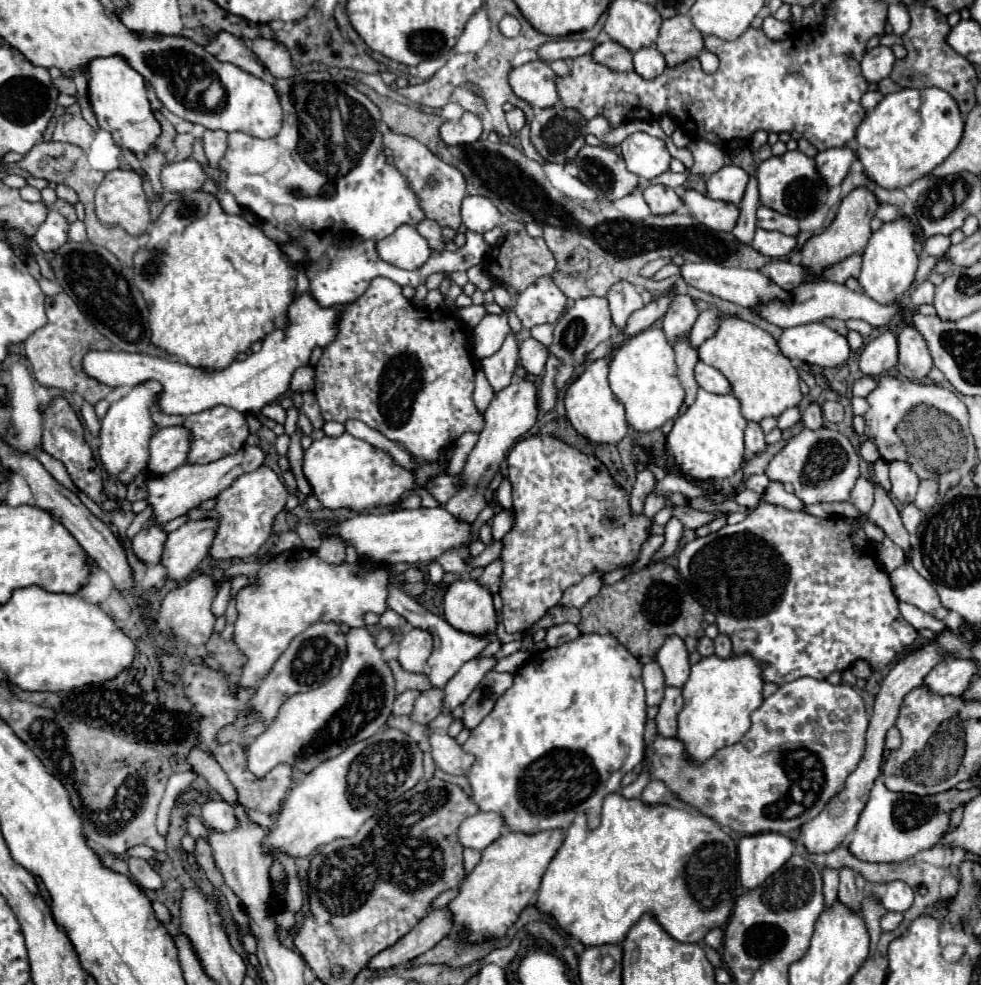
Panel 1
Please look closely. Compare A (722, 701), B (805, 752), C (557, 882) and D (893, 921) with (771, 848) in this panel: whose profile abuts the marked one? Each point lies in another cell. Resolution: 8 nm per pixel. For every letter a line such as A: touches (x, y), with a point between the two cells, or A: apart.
A: apart
B: touches (765, 832)
C: touches (737, 864)
D: apart

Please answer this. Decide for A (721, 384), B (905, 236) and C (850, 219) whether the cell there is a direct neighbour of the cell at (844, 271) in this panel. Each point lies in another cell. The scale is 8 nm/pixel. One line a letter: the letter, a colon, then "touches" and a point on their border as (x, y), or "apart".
A: apart
B: touches (861, 265)
C: touches (839, 262)

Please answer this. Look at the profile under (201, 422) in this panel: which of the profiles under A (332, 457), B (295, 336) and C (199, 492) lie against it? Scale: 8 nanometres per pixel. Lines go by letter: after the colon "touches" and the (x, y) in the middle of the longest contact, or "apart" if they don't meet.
A: apart
B: touches (216, 406)
C: touches (215, 460)

